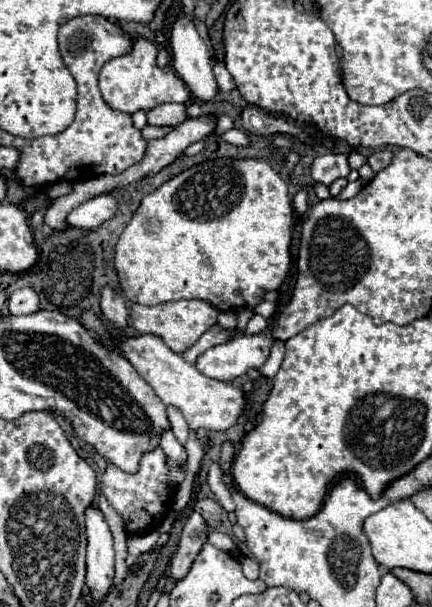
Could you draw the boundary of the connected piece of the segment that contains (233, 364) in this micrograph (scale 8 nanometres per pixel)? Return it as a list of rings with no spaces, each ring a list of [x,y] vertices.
[[[268,332],[256,336],[236,336],[226,344],[214,346],[196,358],[196,368],[224,382],[232,382],[234,378],[246,374],[250,368],[260,368],[272,346],[272,336]]]

